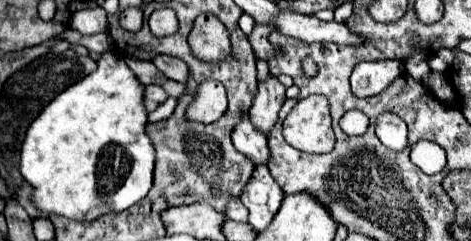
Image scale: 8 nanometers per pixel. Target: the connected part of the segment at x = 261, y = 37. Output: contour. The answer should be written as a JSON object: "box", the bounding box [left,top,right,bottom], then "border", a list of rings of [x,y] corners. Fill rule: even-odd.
{"box":[249,23,275,59],"border":[[[255,23],[255,29],[253,29],[253,33],[249,35],[251,47],[253,47],[255,55],[261,57],[261,59],[271,57],[271,49],[273,49],[273,47],[271,47],[269,41],[267,41],[267,37],[269,37],[271,31],[275,31],[275,25],[259,25],[259,23]]]}

